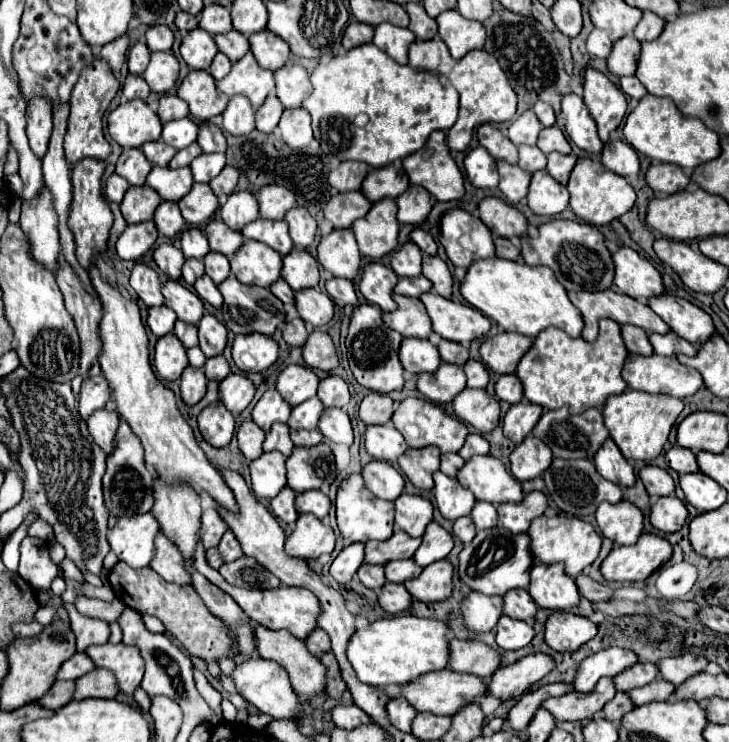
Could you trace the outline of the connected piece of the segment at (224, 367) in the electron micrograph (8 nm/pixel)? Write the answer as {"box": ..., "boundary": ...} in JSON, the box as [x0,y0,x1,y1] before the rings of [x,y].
{"box":[203,356,229,382],"boundary":[[[213,356],[213,358],[207,358],[207,362],[203,366],[203,372],[209,380],[221,382],[229,374],[229,364],[223,356]]]}

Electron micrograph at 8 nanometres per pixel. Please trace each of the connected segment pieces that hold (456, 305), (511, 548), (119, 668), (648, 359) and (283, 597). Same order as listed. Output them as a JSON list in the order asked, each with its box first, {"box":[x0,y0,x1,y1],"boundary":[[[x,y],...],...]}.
[{"box":[419,290,491,346],"boundary":[[[433,290],[421,294],[419,300],[423,302],[433,322],[433,332],[437,332],[445,340],[453,340],[467,346],[471,340],[481,338],[489,332],[491,324],[487,316],[467,304],[441,298]]]},{"box":[457,526,533,596],"boundary":[[[501,526],[479,530],[475,538],[461,550],[457,574],[461,582],[465,582],[471,590],[503,596],[515,588],[529,586],[529,570],[533,564],[533,556],[529,552],[529,536],[527,534],[513,534]]]},{"box":[85,644,143,696],"boundary":[[[101,644],[89,646],[85,654],[95,662],[99,668],[107,668],[117,678],[119,692],[131,696],[143,678],[143,658],[137,648],[125,644]]]},{"box":[621,354,703,398],"boundary":[[[629,354],[621,376],[633,390],[669,394],[677,398],[687,398],[703,386],[701,374],[697,374],[697,370],[683,366],[675,356],[659,354]]]},{"box":[193,544,321,640],"boundary":[[[199,544],[197,546],[197,552],[195,552],[195,558],[193,558],[195,562],[195,568],[211,582],[211,584],[215,584],[215,586],[219,586],[223,592],[227,592],[241,608],[243,608],[243,612],[251,618],[251,620],[255,620],[255,622],[259,622],[261,626],[265,626],[265,628],[269,628],[269,630],[289,630],[295,638],[299,638],[299,640],[305,640],[307,638],[307,634],[309,634],[309,630],[313,630],[315,628],[315,620],[317,620],[317,614],[321,612],[321,608],[319,608],[319,602],[317,602],[317,598],[313,598],[313,594],[309,592],[309,590],[305,590],[305,588],[287,588],[287,586],[279,586],[279,588],[274,589],[261,589],[261,588],[235,588],[235,586],[229,586],[223,578],[221,578],[221,574],[217,572],[217,570],[213,570],[207,562],[205,562],[205,550],[203,550],[203,546]]]}]

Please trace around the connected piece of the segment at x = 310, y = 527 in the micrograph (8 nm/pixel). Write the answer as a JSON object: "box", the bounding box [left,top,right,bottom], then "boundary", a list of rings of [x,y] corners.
{"box":[285,514,335,560],"boundary":[[[299,514],[295,530],[291,532],[291,536],[285,542],[285,552],[289,556],[303,558],[303,560],[319,558],[321,554],[331,554],[333,548],[335,548],[335,534],[333,534],[333,530],[329,526],[323,526],[317,518],[313,518],[313,514]]]}

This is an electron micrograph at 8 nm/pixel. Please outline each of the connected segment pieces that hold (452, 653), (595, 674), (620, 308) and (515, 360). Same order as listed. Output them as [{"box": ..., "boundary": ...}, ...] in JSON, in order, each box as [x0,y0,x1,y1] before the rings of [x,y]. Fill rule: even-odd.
[{"box":[449,640,499,678],"boundary":[[[449,640],[449,664],[455,672],[467,672],[489,678],[499,668],[499,654],[483,642]]]},{"box":[573,648,637,692],"boundary":[[[623,648],[599,650],[597,654],[591,654],[581,662],[573,686],[577,692],[591,692],[599,678],[603,676],[613,678],[625,668],[633,666],[635,662],[637,662],[637,656],[631,650],[623,650]]]},{"box":[569,288,669,342],"boundary":[[[611,288],[605,290],[605,292],[585,292],[585,290],[579,290],[579,292],[569,292],[569,300],[573,302],[575,308],[581,310],[581,316],[583,316],[583,332],[581,332],[581,338],[587,340],[587,342],[593,342],[597,338],[597,320],[599,318],[611,318],[615,320],[617,324],[633,324],[633,326],[639,326],[643,328],[645,332],[659,332],[659,334],[665,334],[669,332],[669,326],[647,306],[647,304],[641,304],[637,302],[635,298],[629,298],[627,294],[619,294],[619,292],[613,292]]]},{"box":[481,332,533,374],"boundary":[[[499,332],[493,338],[487,338],[481,348],[481,362],[493,370],[495,374],[509,374],[515,372],[523,354],[531,348],[533,340],[529,336],[513,334],[513,332]]]}]

